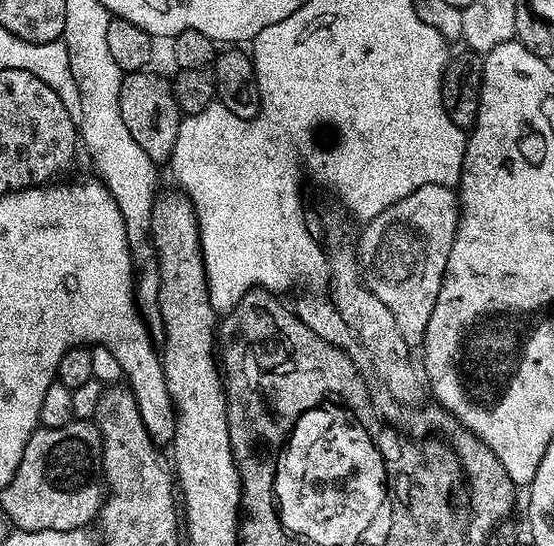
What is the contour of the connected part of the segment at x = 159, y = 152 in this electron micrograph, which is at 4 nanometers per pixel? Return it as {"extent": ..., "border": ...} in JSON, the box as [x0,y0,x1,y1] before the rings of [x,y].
{"extent":[120,71,183,163],"border":[[[139,71],[123,76],[120,87],[120,115],[124,119],[124,127],[140,143],[144,155],[148,155],[155,163],[169,162],[172,151],[178,142],[178,128],[183,119],[183,112],[179,109],[174,98],[174,87],[158,73]]]}

